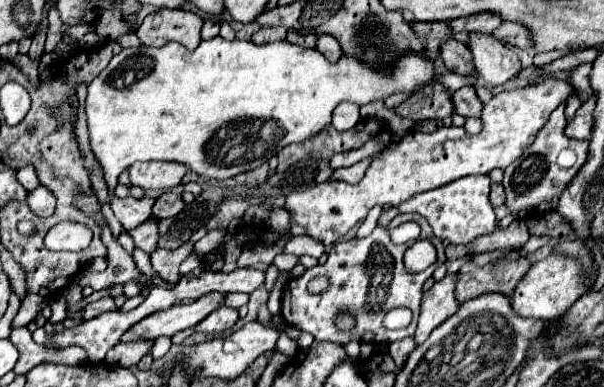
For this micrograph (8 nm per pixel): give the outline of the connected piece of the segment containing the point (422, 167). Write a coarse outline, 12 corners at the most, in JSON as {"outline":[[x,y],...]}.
{"outline":[[545,79],[495,95],[483,129],[409,131],[357,183],[287,195],[335,245],[375,205],[505,169],[575,89]]}

